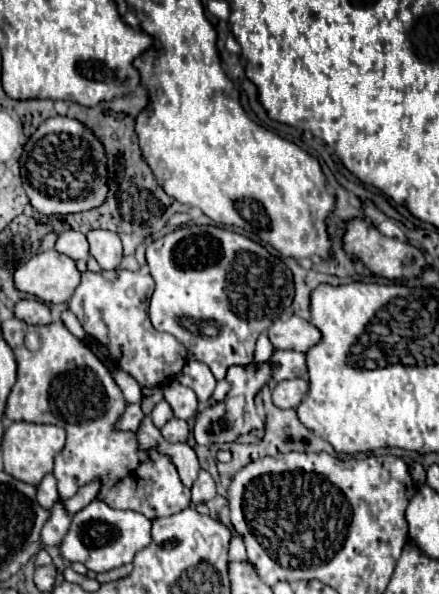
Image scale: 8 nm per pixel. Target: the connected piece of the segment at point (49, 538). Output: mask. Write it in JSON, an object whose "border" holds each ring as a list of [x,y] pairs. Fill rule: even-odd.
{"border":[[[62,501],[54,503],[54,507],[50,509],[50,517],[42,527],[42,535],[40,535],[42,543],[48,546],[60,545],[68,531],[68,521],[70,521],[70,515],[66,513]]]}

